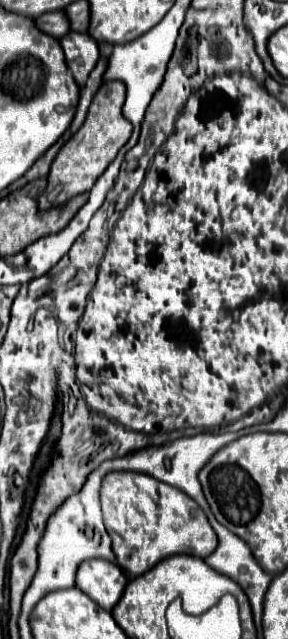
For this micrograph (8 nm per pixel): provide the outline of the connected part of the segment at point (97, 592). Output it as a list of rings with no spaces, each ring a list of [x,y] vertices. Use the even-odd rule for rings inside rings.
[[[106,559],[84,561],[78,569],[76,587],[90,595],[102,609],[112,611],[120,601],[128,581],[120,567]]]

